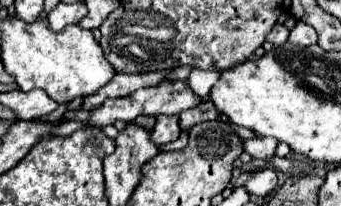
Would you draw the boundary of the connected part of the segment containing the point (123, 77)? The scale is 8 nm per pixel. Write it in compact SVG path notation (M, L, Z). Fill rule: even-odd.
M146 72L146 74L116 74L106 86L102 86L102 90L98 90L98 94L92 94L90 98L84 98L82 108L84 110L94 110L98 106L102 106L102 102L106 98L124 98L130 96L132 92L136 92L138 88L146 88L146 86L156 86L164 80L164 72Z

